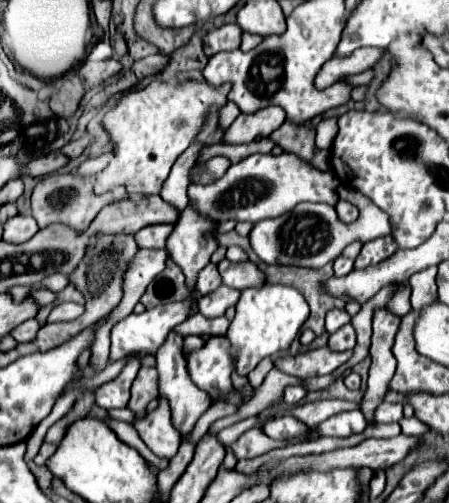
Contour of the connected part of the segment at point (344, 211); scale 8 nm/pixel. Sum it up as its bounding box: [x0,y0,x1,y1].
[335,200,358,224]

